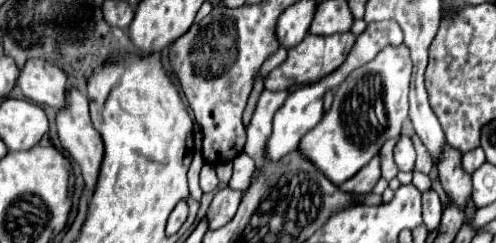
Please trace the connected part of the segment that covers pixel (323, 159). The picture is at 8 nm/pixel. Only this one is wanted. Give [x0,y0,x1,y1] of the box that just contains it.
[299,45,411,185]

